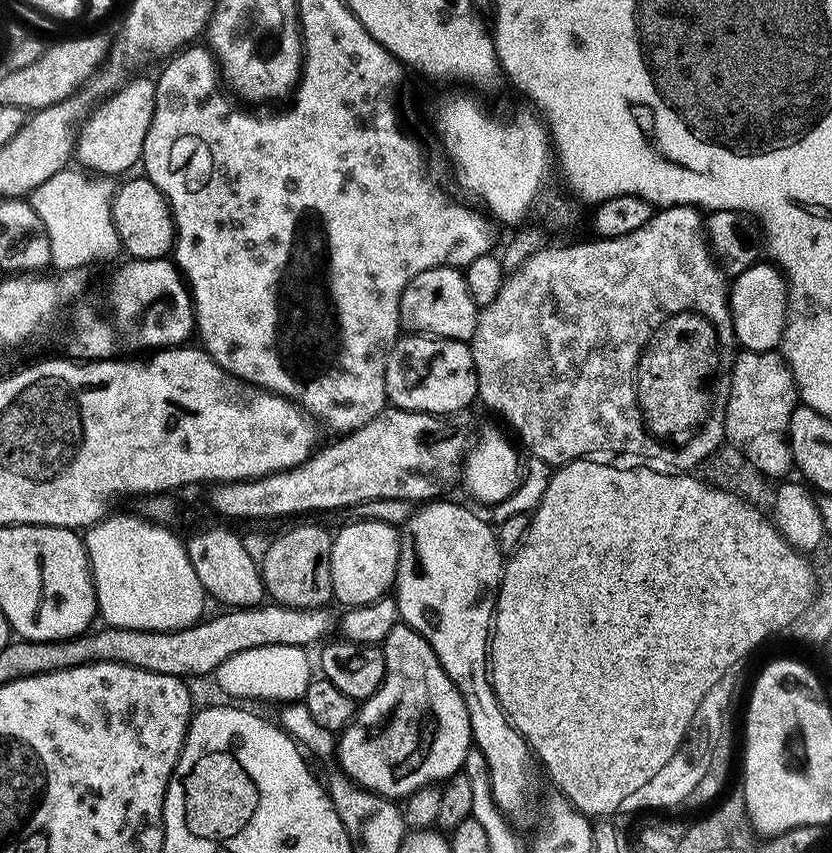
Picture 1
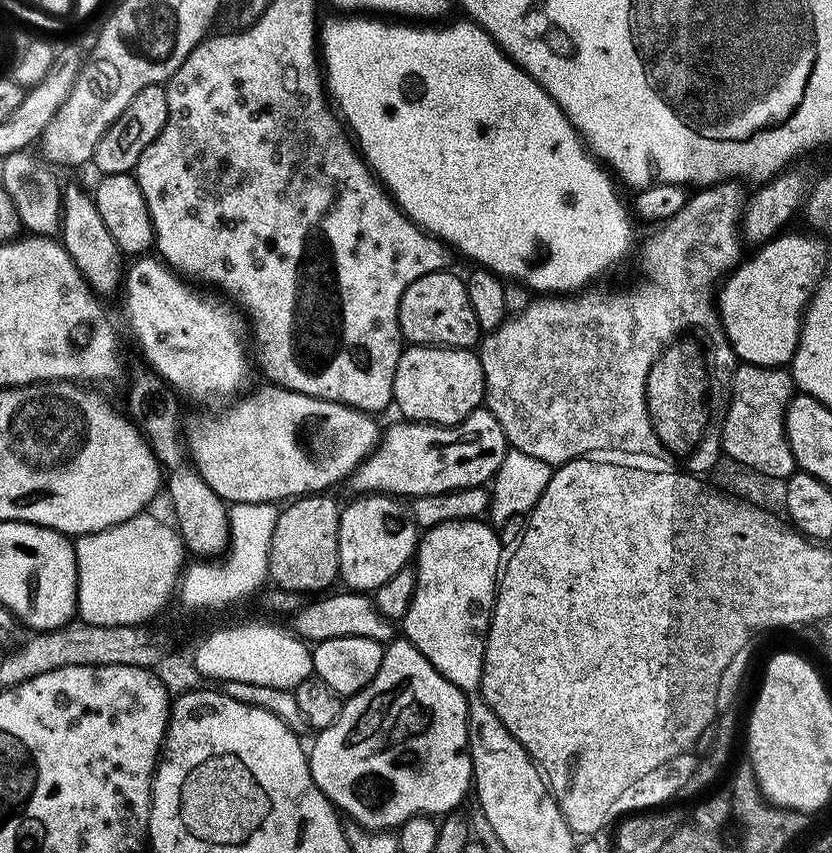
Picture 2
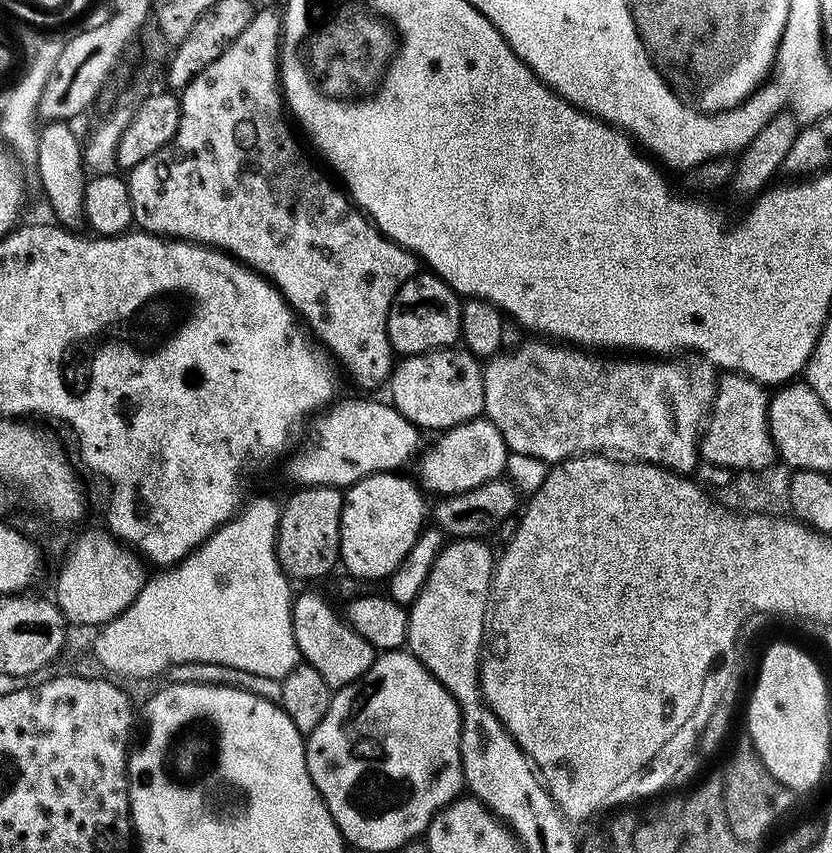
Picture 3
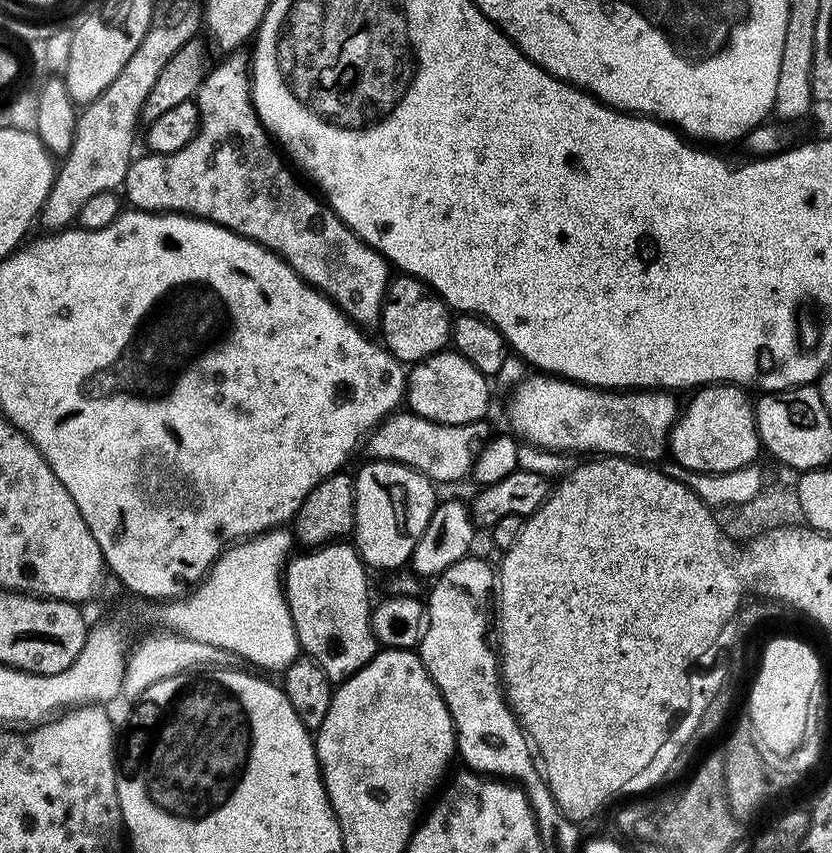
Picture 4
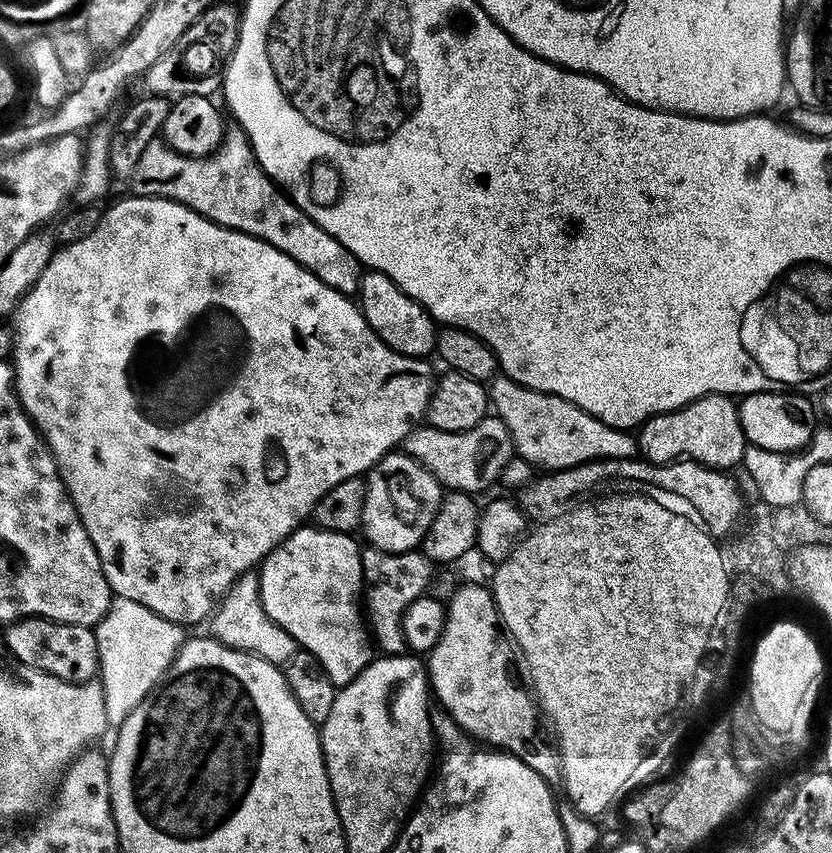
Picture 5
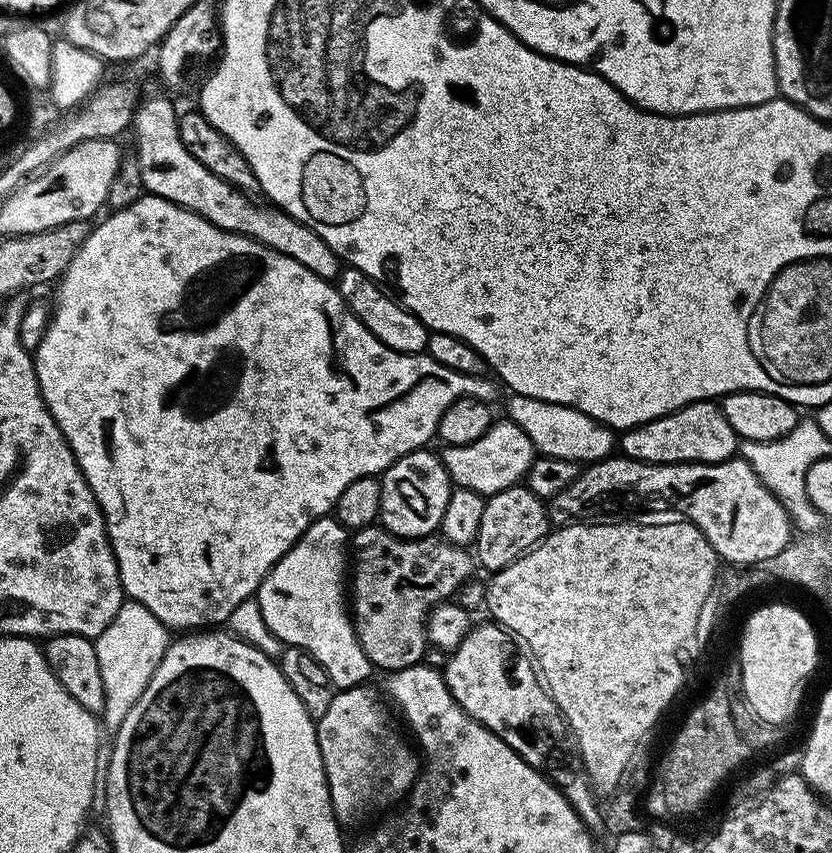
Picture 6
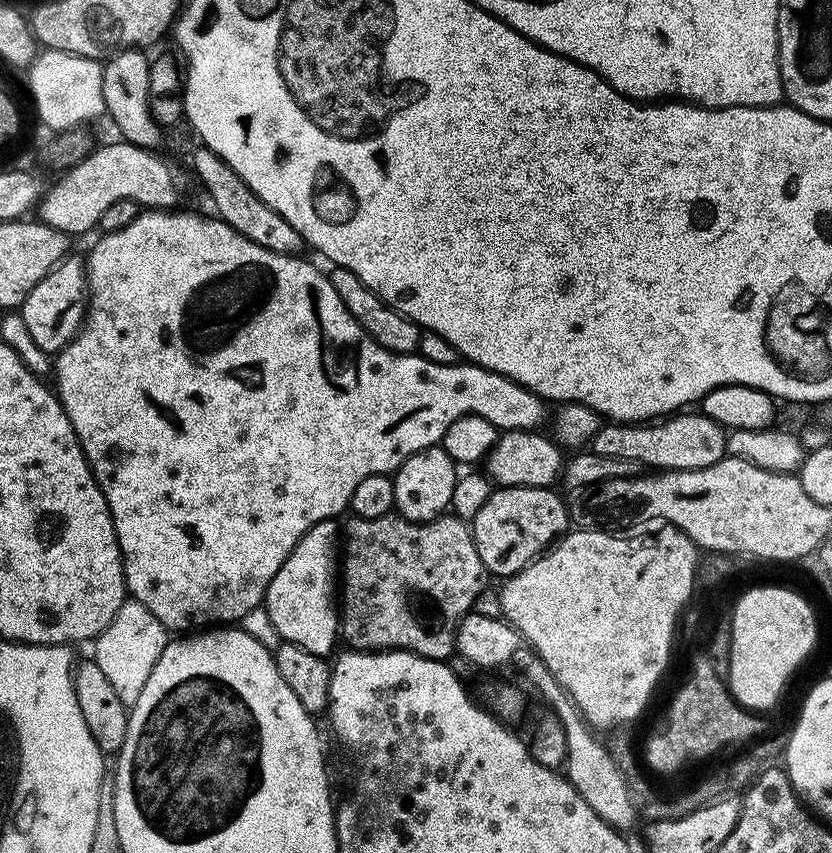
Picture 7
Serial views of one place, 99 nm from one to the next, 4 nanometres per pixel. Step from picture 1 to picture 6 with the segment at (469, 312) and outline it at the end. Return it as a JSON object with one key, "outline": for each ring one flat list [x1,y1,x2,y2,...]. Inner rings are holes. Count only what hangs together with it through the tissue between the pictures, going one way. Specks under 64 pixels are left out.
{"outline":[[351,266,341,267,334,283,340,291,342,302,346,302,346,306,356,315,358,322,362,322,362,326,366,326,366,330,370,330,370,334,374,334,378,342,390,346,390,350,395,352,420,354,427,349,430,335,427,326,413,312,406,310,399,299,389,295,377,281,362,274,362,270]]}

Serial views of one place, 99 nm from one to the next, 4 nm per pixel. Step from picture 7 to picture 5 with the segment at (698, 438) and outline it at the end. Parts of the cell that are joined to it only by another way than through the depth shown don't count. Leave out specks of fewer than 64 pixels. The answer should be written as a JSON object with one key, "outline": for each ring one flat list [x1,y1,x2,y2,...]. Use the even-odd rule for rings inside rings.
{"outline":[[703,396,685,408,653,416,644,421,638,439,639,455,649,464,671,464,683,458,721,470,732,470,735,464,739,465,746,447,740,409,731,396]]}

